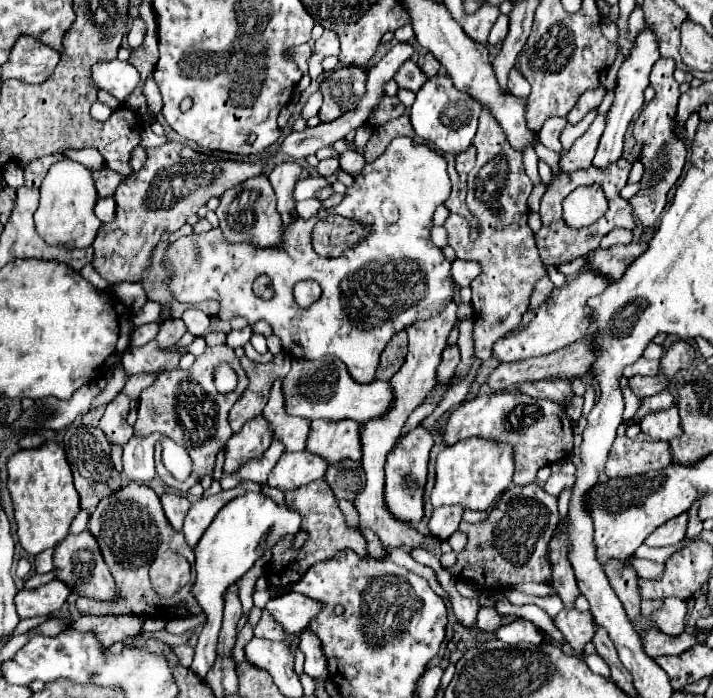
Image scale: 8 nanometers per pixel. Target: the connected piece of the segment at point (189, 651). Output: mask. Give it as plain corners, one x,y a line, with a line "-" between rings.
182,644
182,646
172,646
172,650
178,656
178,660
180,660
182,666
188,666
188,662
192,662
192,658
194,658
194,646

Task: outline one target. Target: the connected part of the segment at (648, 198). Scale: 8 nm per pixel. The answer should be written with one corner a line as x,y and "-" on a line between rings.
660,58
650,74
650,86
654,88
654,98
652,102
648,102
636,122
634,122
634,136
636,140
642,144
642,164
644,164
644,176
642,176
642,190
630,198
630,204
634,208
634,214
638,218
640,224
644,224
646,228
656,226
662,210
666,208
666,196
668,190
676,184
676,180
682,174
684,162
686,162
686,148
684,142
676,138
674,134
674,114
676,114
676,106
678,106
678,98
680,98
680,90
678,90
678,82
672,76
674,72
674,60
670,58

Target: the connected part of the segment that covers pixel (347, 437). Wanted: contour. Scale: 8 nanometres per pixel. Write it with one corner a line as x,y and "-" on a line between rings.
314,420
310,424
310,436
306,440
306,452
324,458
328,464
336,464
344,458
360,460
360,426
354,420
326,422

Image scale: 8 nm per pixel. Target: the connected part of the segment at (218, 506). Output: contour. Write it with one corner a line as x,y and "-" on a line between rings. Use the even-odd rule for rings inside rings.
244,480
242,484
238,484
236,488
232,490
222,490
218,492
216,496
210,496
210,498
200,498
198,502
194,502
184,518
184,536
186,536
186,542
194,548
198,544
198,540
202,538
204,530
210,526
210,522
214,520
214,516
236,496
242,496
246,492
262,492
262,486
258,482
252,482
252,480

